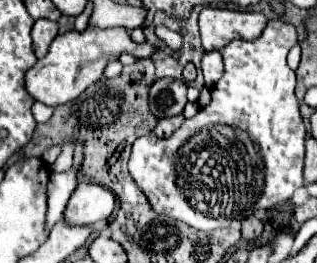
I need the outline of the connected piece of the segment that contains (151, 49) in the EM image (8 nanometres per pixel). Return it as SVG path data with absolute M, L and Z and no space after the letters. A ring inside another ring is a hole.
M87 27L83 33L69 31L69 33L57 35L57 39L51 43L47 55L43 59L37 59L37 63L25 73L25 87L35 101L41 101L49 107L63 105L63 103L79 97L89 85L97 83L103 77L105 65L109 61L119 59L121 53L131 53L139 59L141 57L147 59L155 53L155 45L148 42L135 45L131 41L127 29L91 29L91 27Z

